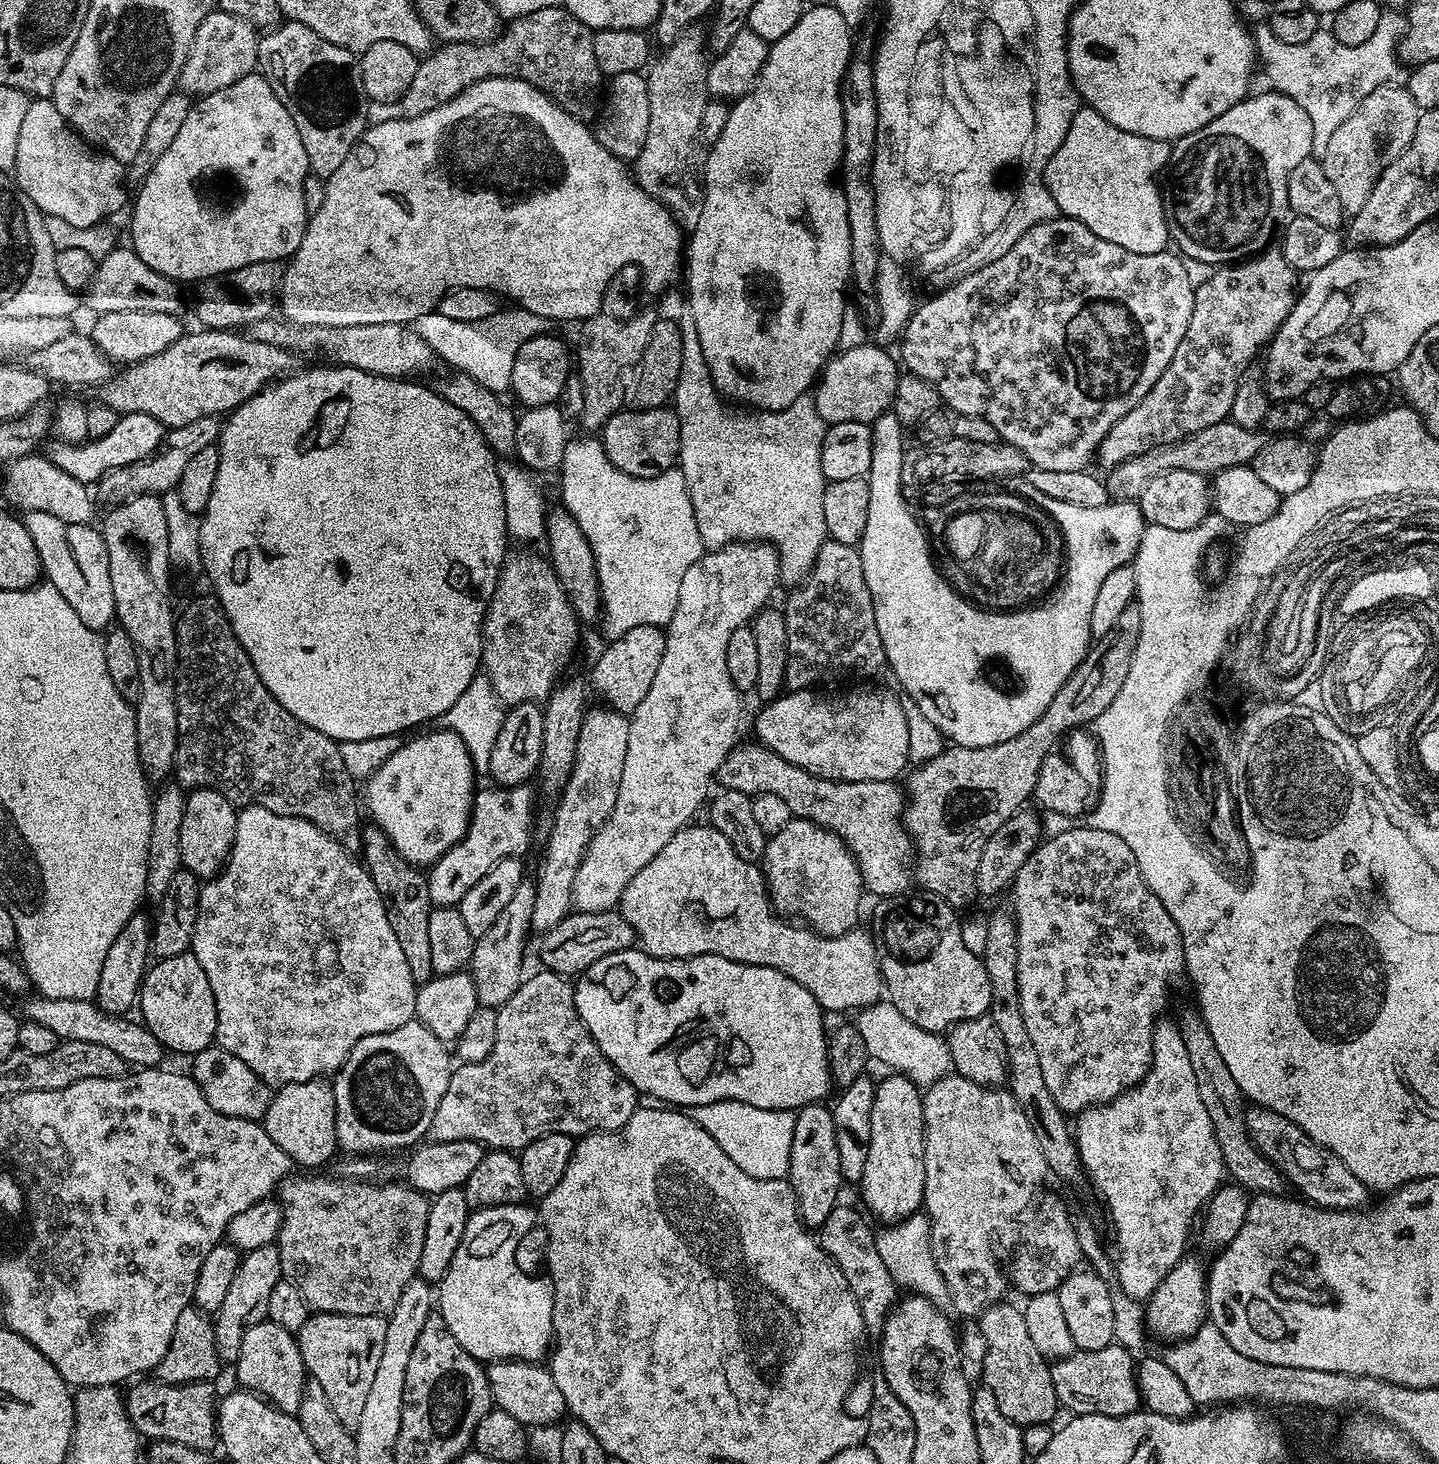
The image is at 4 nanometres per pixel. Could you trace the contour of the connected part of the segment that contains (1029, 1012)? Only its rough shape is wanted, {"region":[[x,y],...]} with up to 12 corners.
{"region":[[1091,826],[1010,885],[1018,998],[1066,1114],[1152,1065],[1182,934]]}

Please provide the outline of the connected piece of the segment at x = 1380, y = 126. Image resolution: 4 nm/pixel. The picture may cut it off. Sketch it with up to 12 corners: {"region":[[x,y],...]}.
{"region":[[1381,84],[1334,130],[1324,173],[1345,213],[1410,146],[1422,109]]}

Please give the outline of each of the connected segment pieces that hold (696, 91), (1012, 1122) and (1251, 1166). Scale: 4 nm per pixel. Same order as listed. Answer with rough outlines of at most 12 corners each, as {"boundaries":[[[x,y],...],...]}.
{"boundaries":[[[699,27],[651,61],[637,184],[702,215],[708,66]],[[1011,1092],[924,1097],[923,1211],[951,1307],[1010,1280],[996,1235],[1049,1175]],[[1195,1007],[1178,1017],[1224,1171],[1282,1196],[1284,1175],[1248,1135],[1246,1098]]]}

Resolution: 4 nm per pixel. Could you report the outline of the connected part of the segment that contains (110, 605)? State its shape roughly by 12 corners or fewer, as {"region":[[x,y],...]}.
{"region":[[22,516],[47,583],[88,629],[115,619],[93,525]]}

